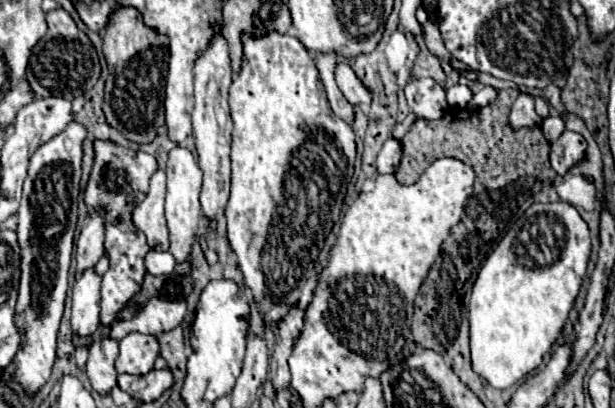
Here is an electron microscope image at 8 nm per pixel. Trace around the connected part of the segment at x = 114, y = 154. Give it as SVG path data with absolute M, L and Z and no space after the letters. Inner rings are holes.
M95 141L95 163L93 163L93 171L87 183L87 191L85 191L85 203L89 205L89 209L105 209L107 213L107 231L105 231L105 253L109 255L109 271L103 275L103 283L101 283L101 323L103 325L113 325L117 321L117 311L141 289L141 281L145 275L145 265L143 265L143 257L149 251L149 245L145 241L145 235L141 231L137 231L133 227L133 223L129 221L131 213L129 209L133 209L137 203L141 203L149 191L149 179L151 175L157 171L157 161L153 155L147 155L143 151L133 151L129 147L121 147L115 143L105 143L105 141Z

